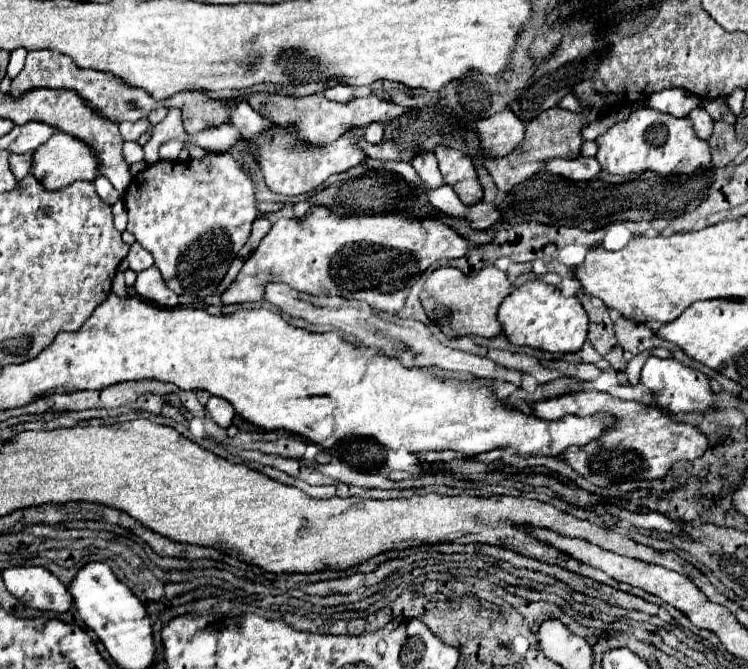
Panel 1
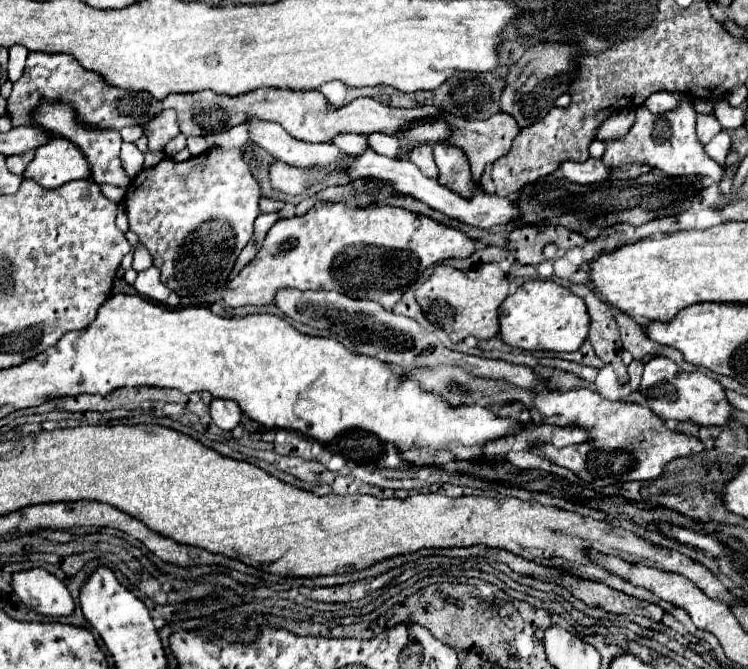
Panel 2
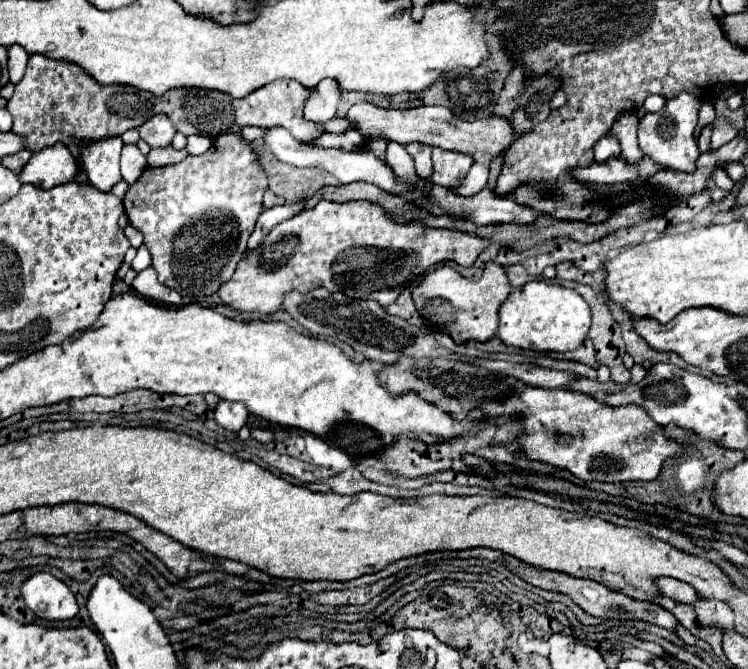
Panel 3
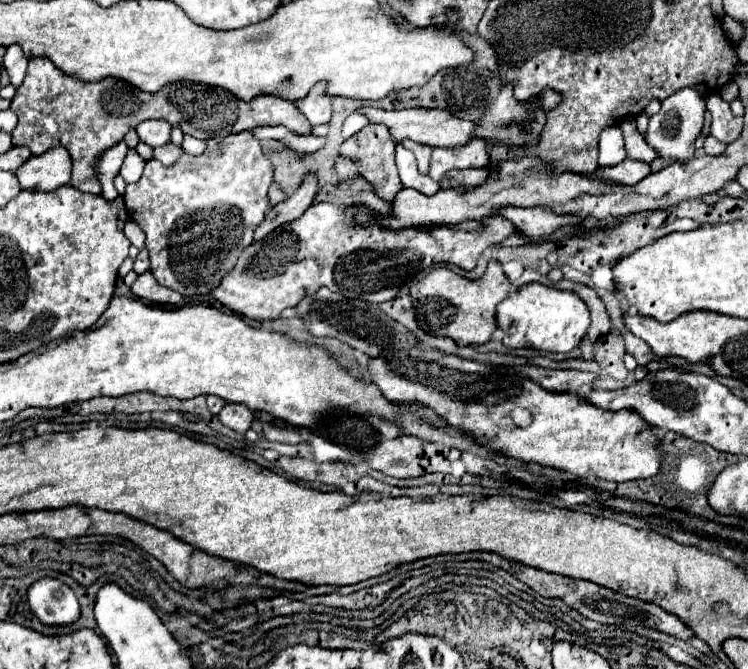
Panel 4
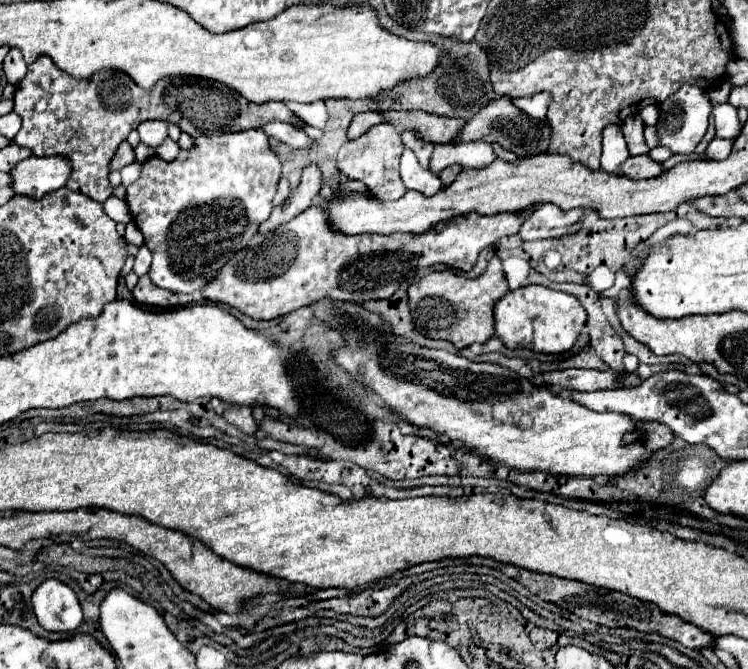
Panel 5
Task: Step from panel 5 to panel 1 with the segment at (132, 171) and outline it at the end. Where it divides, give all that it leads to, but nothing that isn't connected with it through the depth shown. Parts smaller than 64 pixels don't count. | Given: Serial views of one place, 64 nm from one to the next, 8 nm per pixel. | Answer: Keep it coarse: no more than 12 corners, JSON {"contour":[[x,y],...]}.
{"contour":[[124,142],[122,154],[128,164],[142,162],[144,152],[136,142]]}

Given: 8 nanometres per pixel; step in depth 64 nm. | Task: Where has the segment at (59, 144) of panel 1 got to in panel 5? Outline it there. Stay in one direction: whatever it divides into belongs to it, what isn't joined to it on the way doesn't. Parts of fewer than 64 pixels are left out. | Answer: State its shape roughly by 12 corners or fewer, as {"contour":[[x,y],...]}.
{"contour":[[30,156],[10,170],[16,196],[40,200],[68,180],[68,160]]}

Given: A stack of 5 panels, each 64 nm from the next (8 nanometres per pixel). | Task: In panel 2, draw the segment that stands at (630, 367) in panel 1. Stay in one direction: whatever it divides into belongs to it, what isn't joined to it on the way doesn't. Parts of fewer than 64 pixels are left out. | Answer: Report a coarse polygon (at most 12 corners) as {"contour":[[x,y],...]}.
{"contour":[[633,360],[627,367],[628,384],[632,390],[640,387],[642,361]]}

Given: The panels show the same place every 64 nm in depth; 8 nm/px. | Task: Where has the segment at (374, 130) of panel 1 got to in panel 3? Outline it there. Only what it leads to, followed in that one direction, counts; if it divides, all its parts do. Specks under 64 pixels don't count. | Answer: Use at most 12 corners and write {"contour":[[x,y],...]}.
{"contour":[[388,144],[388,164],[402,180],[416,182],[412,156],[404,146]]}

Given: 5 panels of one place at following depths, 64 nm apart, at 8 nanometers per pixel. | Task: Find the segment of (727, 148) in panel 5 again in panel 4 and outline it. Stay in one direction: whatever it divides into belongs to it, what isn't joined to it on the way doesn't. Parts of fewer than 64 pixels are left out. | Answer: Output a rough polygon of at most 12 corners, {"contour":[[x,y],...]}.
{"contour":[[712,138],[704,142],[704,154],[720,156],[726,150],[726,144]]}

